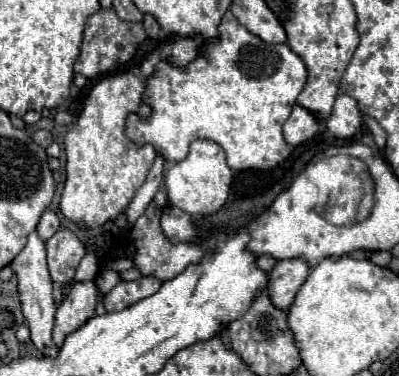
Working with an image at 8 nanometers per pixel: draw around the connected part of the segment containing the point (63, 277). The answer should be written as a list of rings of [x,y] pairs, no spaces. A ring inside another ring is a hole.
[[[60,229],[46,241],[46,251],[50,277],[54,281],[54,301],[56,305],[60,305],[60,301],[64,299],[62,287],[66,285],[66,281],[74,279],[76,267],[86,255],[86,249],[70,229]]]

